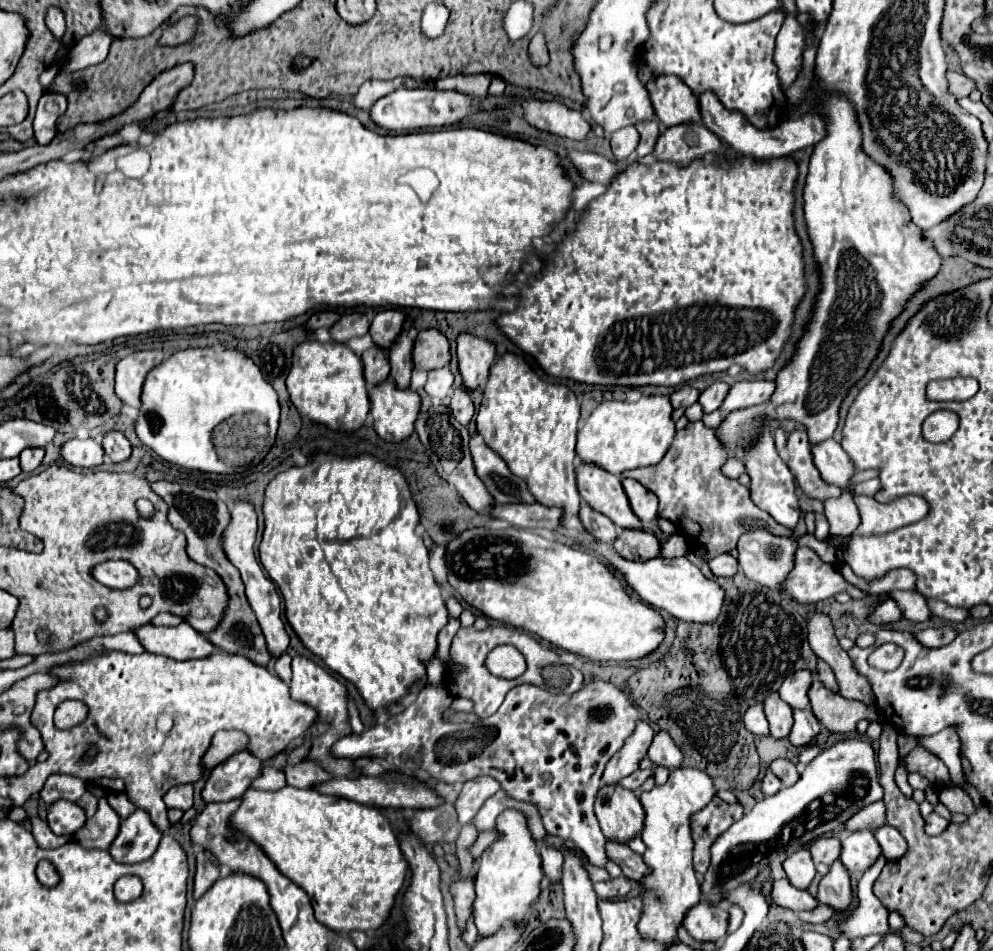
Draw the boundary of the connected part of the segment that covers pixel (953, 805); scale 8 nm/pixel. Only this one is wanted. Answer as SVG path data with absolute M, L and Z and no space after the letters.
M942 786L940 788L940 802L950 810L950 812L962 812L962 814L972 814L976 808L972 804L972 798L964 792L958 790L956 786Z

